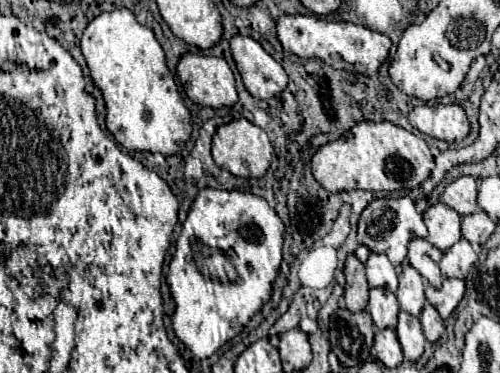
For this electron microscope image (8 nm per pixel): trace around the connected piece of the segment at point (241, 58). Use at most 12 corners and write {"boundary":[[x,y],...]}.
{"boundary":[[232,37],[244,87],[272,99],[288,75],[258,41]]}

